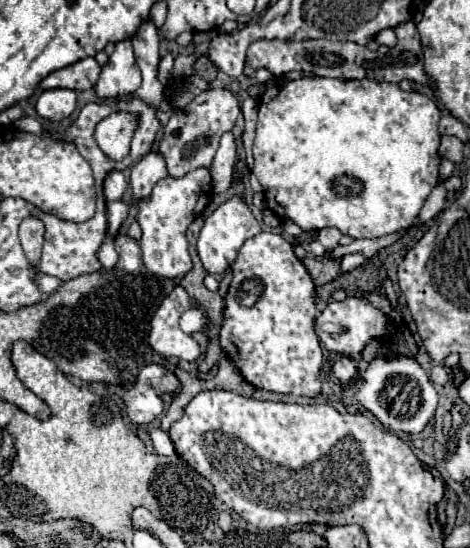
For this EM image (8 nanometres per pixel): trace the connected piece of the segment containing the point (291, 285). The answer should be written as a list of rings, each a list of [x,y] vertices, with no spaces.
[[[262,231],[248,239],[238,259],[232,265],[234,279],[224,297],[224,321],[220,329],[220,347],[226,351],[234,367],[240,371],[242,379],[256,389],[266,389],[274,393],[292,393],[296,397],[316,397],[322,391],[320,367],[322,367],[322,347],[314,333],[316,319],[316,285],[308,275],[302,261],[294,255],[292,245],[276,233]]]

